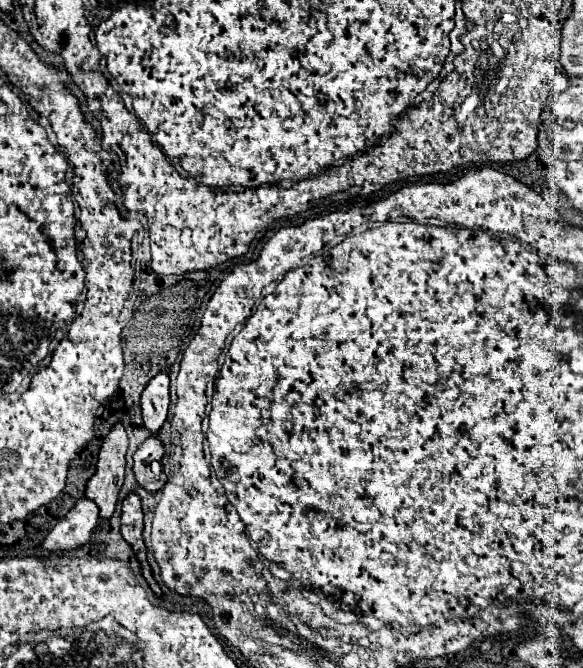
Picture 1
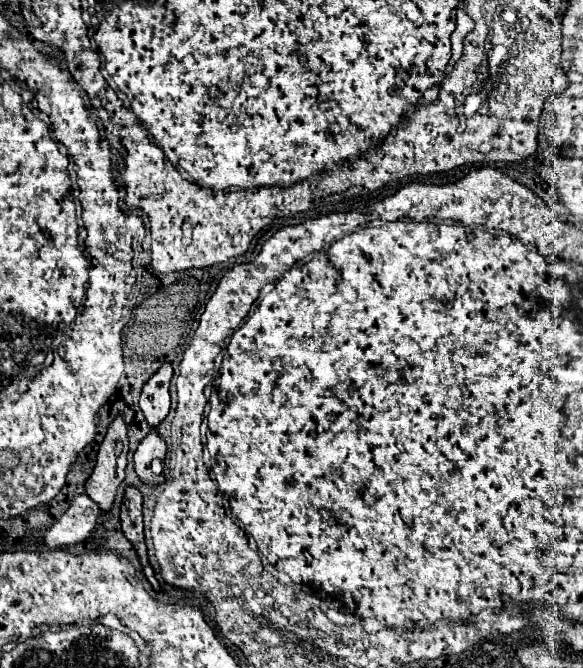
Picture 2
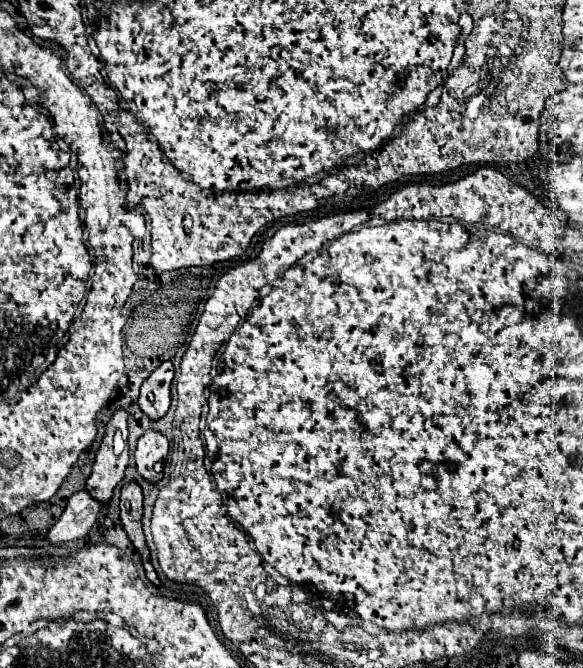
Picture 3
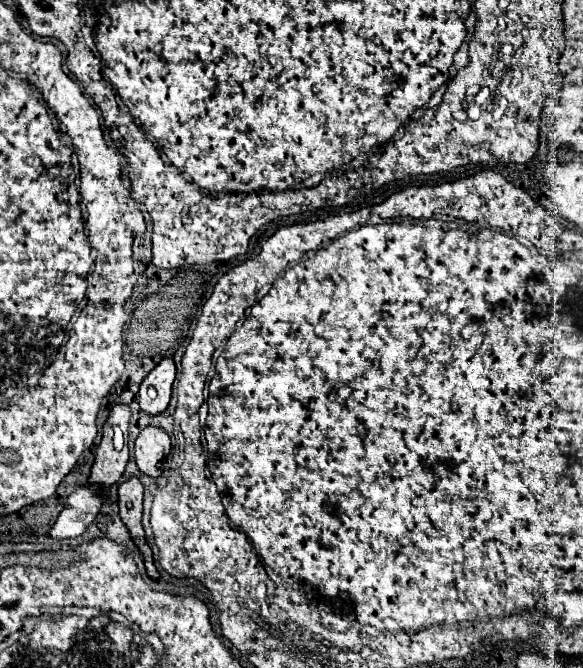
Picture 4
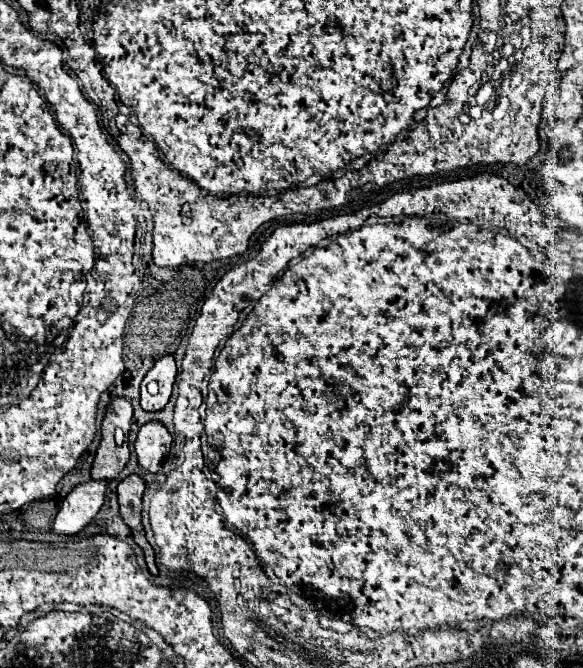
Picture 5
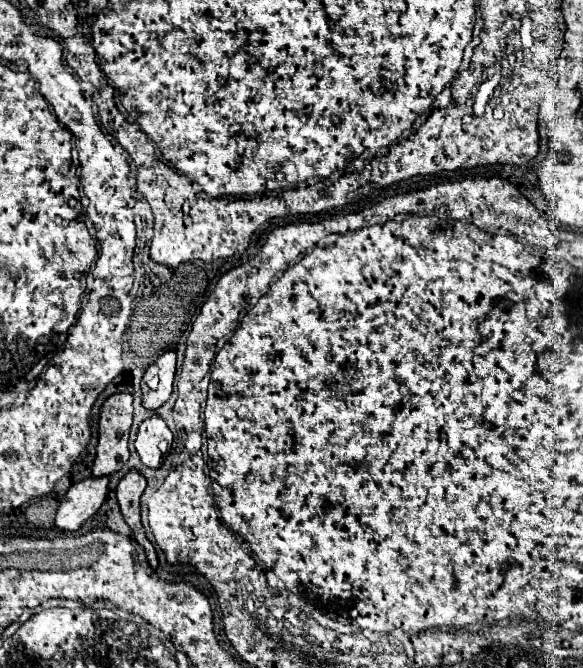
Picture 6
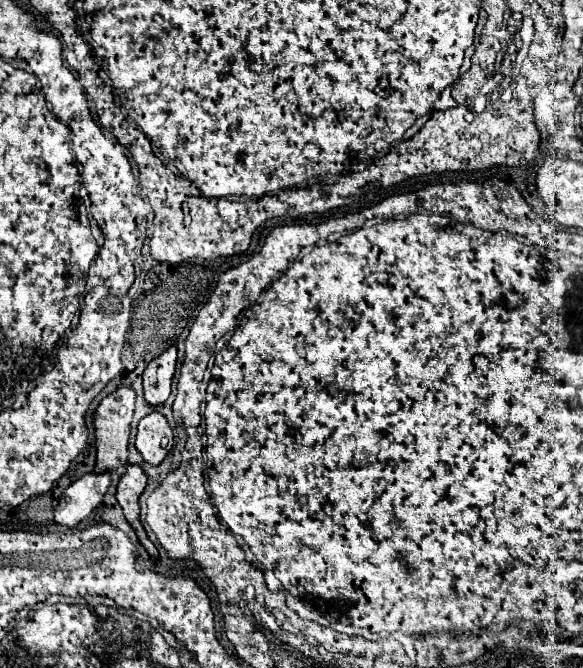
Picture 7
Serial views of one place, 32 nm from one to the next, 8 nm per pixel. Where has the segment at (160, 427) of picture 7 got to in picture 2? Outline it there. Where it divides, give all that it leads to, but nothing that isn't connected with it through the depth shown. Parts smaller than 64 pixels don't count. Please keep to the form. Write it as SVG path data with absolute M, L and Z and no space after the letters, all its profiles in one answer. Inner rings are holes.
M150 432L140 440L138 450L134 452L134 464L136 464L134 468L136 468L136 474L142 478L142 482L150 486L156 486L162 482L162 476L152 472L152 462L162 460L164 456L166 456L166 440L160 438L156 432Z

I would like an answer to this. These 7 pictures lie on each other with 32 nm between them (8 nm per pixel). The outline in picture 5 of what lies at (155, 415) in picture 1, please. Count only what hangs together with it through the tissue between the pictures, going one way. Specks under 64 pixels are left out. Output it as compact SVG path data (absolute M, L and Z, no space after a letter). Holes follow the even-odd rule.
M172 354L162 356L148 370L140 386L140 406L144 410L156 412L166 406L172 394L172 384L176 377L176 362Z

